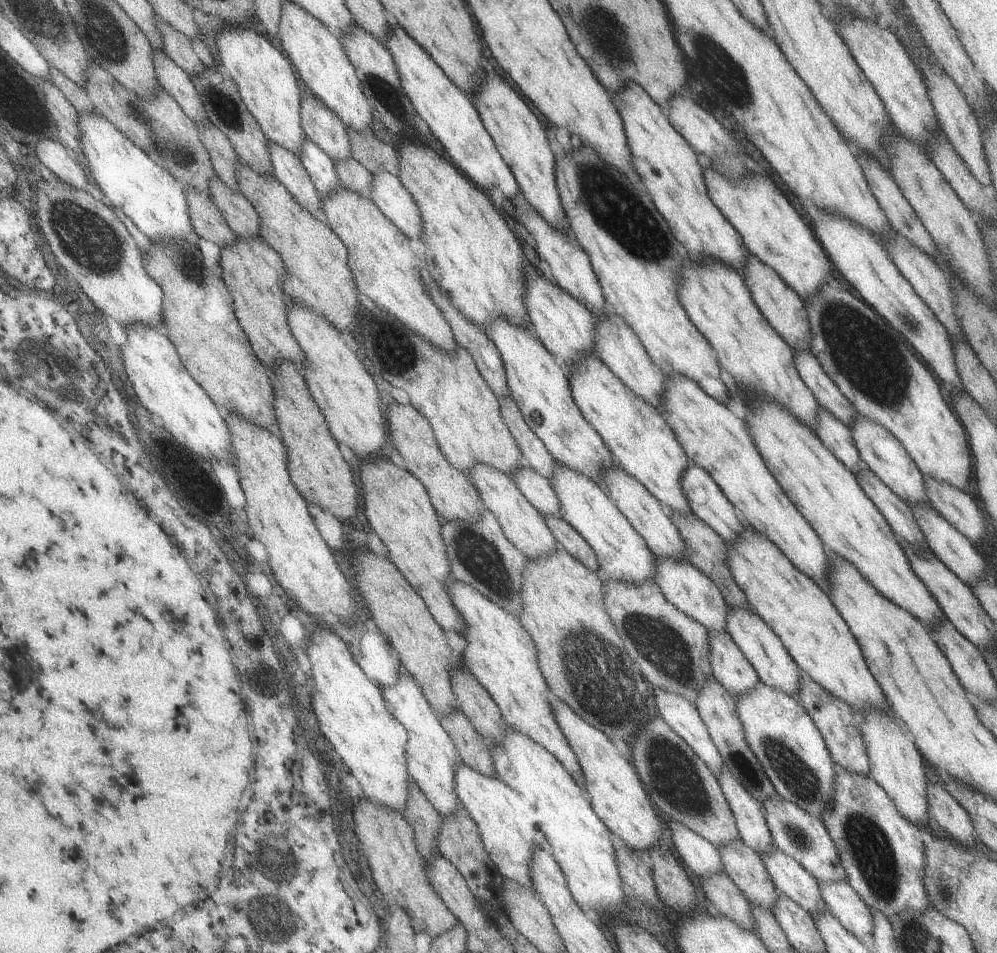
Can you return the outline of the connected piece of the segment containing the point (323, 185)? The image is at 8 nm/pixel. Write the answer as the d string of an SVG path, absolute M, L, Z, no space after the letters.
M304 138L300 147L299 159L321 197L337 191L340 184L333 160L319 146Z

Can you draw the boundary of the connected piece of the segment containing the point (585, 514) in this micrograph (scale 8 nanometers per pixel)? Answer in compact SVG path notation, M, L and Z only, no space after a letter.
M558 462L554 463L552 478L549 480L559 502L559 514L572 528L575 528L590 548L596 553L599 570L608 579L616 579L621 583L655 583L654 571L657 569L655 556L647 547L645 540L636 532L630 521L618 510L614 501L604 492L604 489L591 478L573 471L570 467Z

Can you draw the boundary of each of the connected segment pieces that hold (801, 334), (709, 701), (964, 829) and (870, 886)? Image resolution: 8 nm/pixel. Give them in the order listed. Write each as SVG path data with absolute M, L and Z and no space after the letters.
M748 253L743 266L743 279L752 300L770 326L791 346L794 352L811 350L811 334L805 304L801 296L777 273L757 256Z
M713 676L703 685L702 690L698 691L695 698L695 707L708 729L710 738L714 746L718 749L723 760L723 766L739 779L744 788L761 804L770 797L774 798L777 794L773 784L761 767L759 760L753 755L748 746L742 725L735 709L735 698L720 684Z
M929 780L925 786L925 797L929 816L935 824L952 835L956 843L974 849L972 821L956 799L944 787Z
M835 765L835 768L833 799L825 811L822 811L821 818L830 838L835 842L848 884L870 910L879 910L890 920L902 909L922 912L926 907L930 907L923 883L924 830L906 820L886 791L869 775L848 772L840 765Z

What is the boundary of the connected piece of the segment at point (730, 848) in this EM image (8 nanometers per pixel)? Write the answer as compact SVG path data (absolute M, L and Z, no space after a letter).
M738 838L721 846L719 855L723 871L734 881L750 904L772 911L778 892L760 854Z

